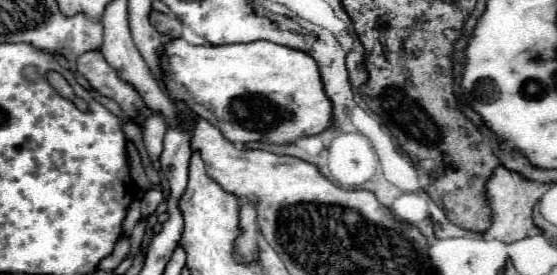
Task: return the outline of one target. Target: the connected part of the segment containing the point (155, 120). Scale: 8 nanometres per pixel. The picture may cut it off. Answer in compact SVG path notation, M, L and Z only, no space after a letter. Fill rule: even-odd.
M147 117L147 129L143 129L143 139L149 151L149 157L155 161L159 159L161 151L163 151L163 137L165 137L167 127L163 125L163 121L159 121L159 117Z

